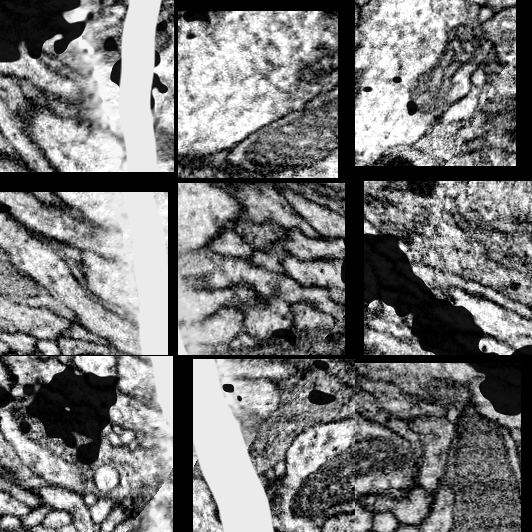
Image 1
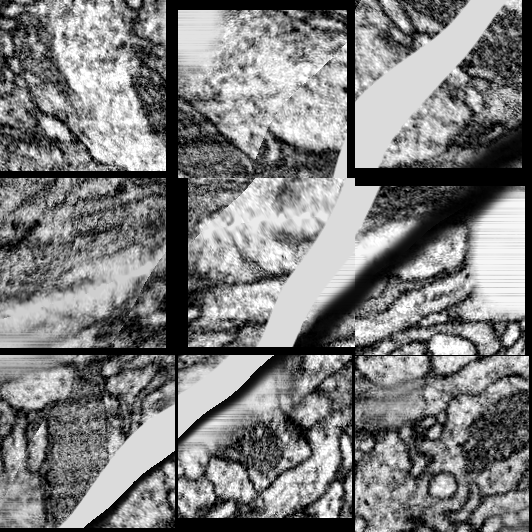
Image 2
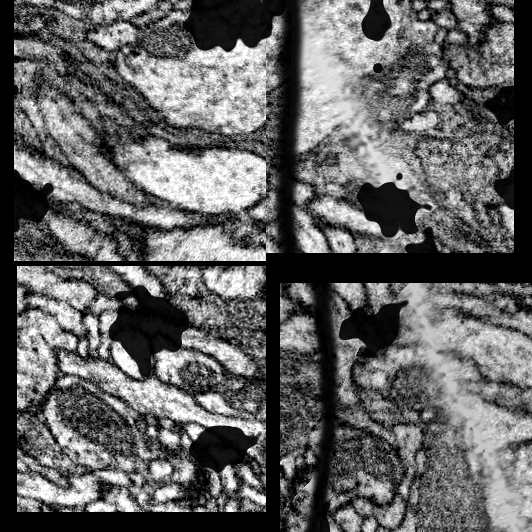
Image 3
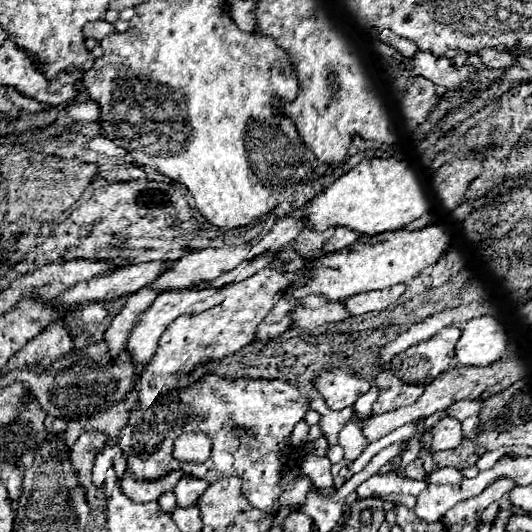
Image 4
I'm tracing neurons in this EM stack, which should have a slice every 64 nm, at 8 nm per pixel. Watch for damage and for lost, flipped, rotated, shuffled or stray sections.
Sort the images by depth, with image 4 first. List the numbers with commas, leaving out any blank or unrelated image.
4, 3, 1, 2

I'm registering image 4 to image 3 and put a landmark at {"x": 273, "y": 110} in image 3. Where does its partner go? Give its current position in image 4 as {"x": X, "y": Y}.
{"x": 293, "y": 158}

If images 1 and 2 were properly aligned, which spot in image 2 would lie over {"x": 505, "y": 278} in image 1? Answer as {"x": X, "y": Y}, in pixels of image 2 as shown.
{"x": 9, "y": 276}

